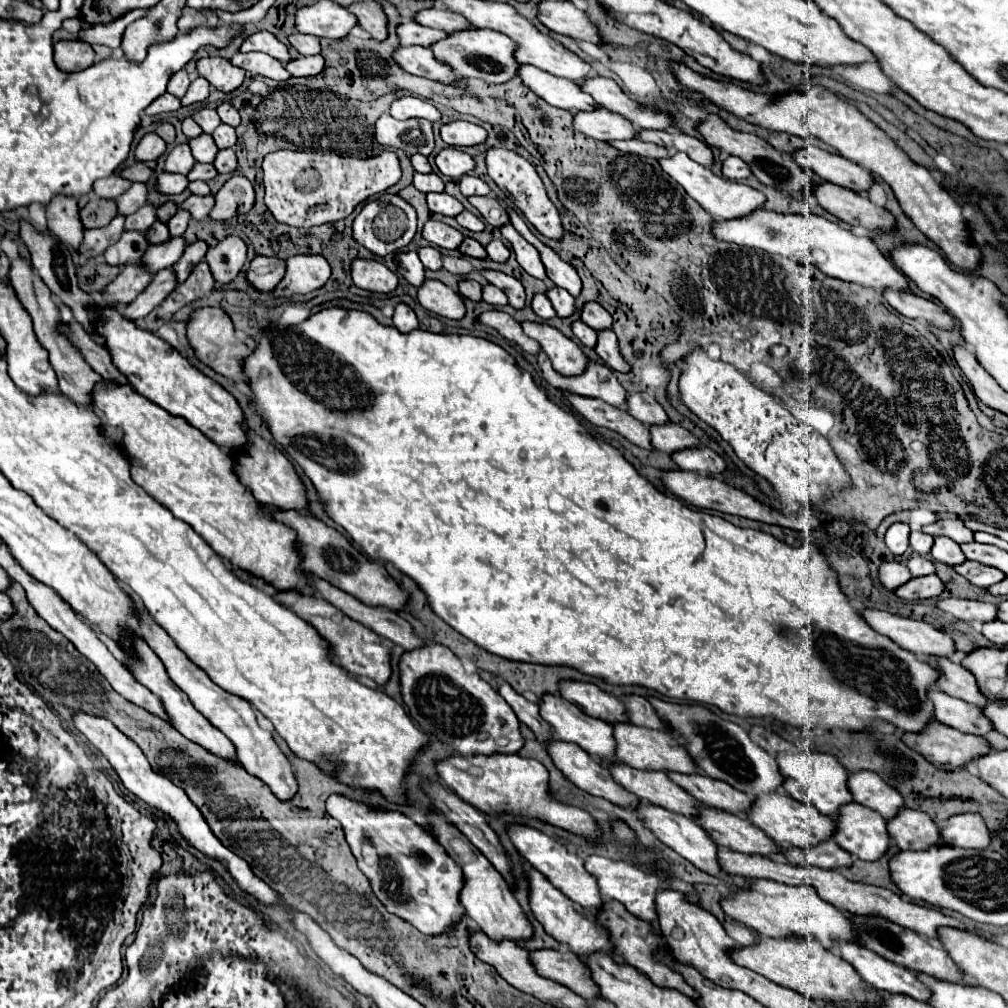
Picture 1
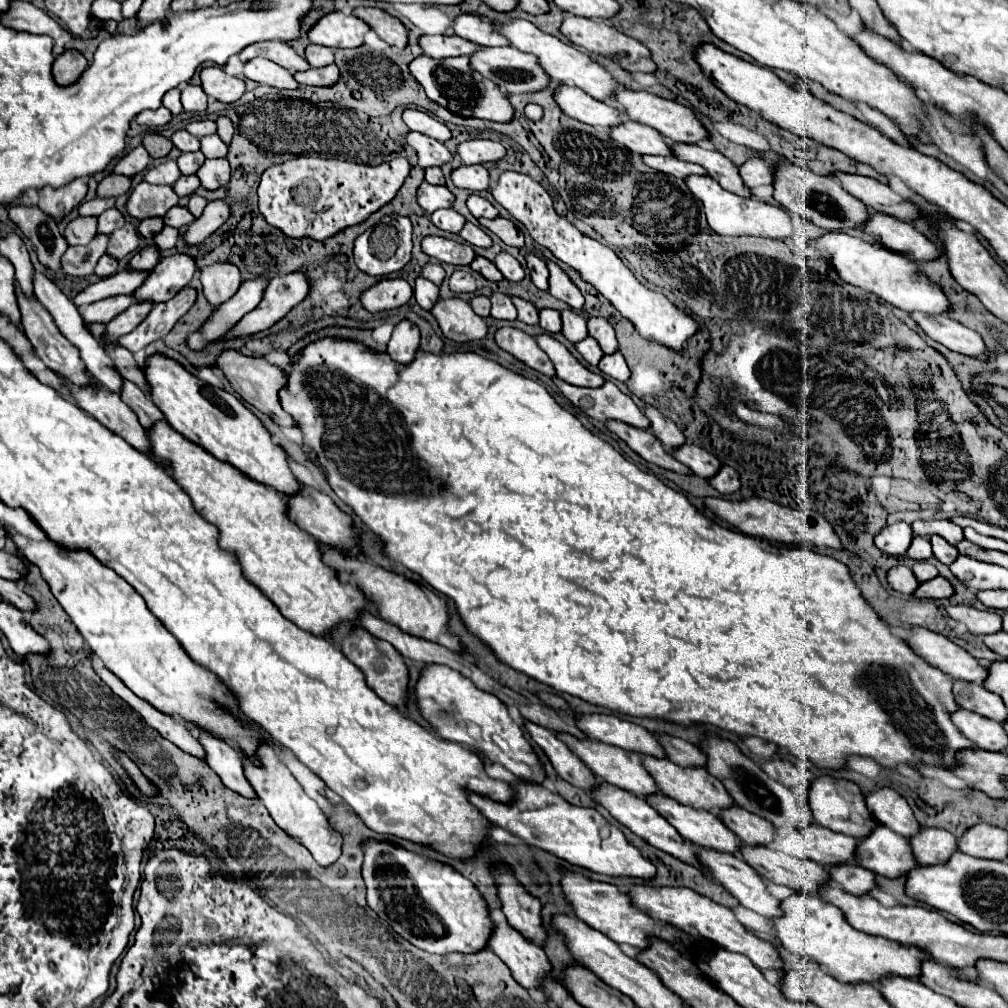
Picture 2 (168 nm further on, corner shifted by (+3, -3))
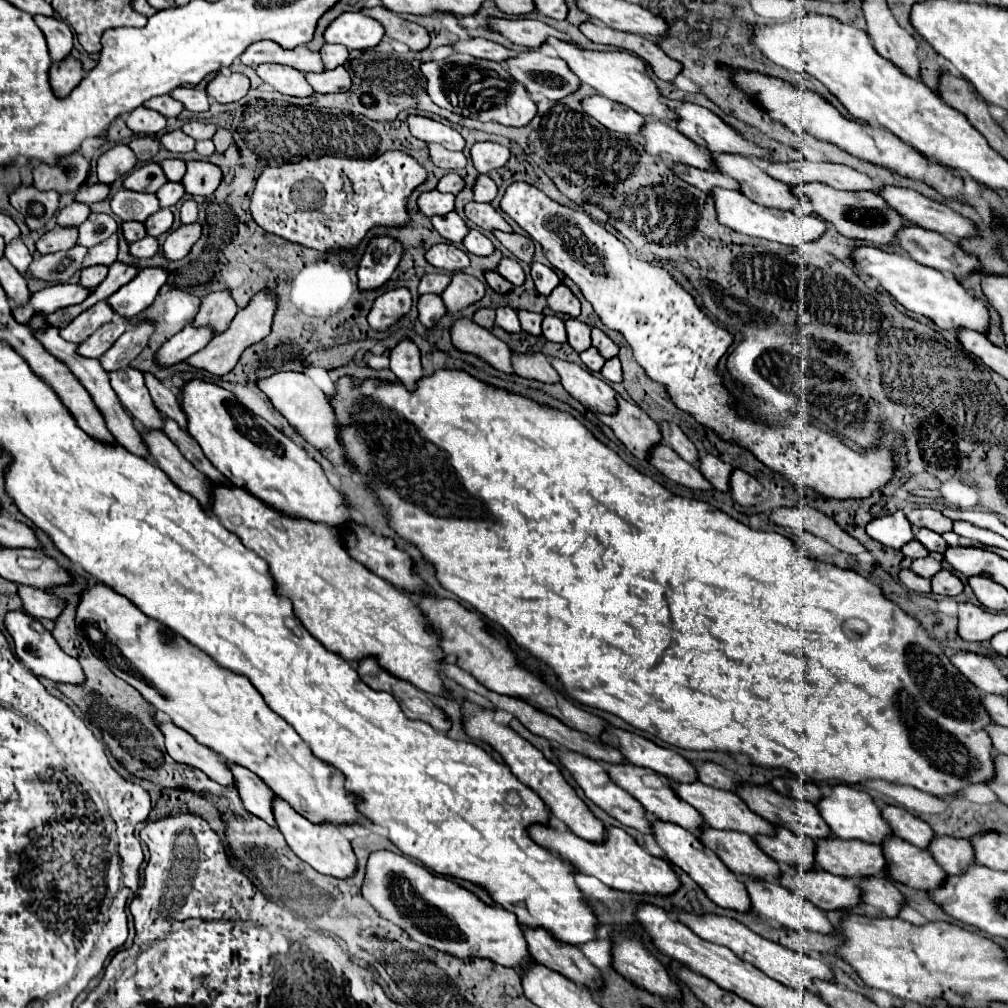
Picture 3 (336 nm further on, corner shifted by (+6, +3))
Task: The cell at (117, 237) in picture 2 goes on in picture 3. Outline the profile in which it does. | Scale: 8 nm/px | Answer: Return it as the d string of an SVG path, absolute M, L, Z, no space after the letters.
M110 236L106 242L94 246L88 250L84 262L82 262L82 268L88 268L88 266L110 266L116 262L116 254L118 254L118 236Z

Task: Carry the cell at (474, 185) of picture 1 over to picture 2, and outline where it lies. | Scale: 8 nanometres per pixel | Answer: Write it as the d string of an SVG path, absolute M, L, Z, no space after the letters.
M471 194L471 196L467 198L467 208L471 210L471 214L473 214L475 218L481 218L481 216L485 216L485 218L495 218L495 216L497 216L495 206L493 206L489 200L485 200L483 196L479 196L479 194Z

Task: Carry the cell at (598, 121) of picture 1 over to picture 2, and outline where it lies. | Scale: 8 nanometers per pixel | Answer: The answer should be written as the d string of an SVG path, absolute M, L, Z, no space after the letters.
M625 120L625 124L609 128L609 134L617 144L623 144L627 150L637 154L659 154L659 156L671 154L665 138L657 130L639 122Z

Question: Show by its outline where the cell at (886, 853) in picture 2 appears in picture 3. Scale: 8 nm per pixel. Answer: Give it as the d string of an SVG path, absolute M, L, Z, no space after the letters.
M898 836L888 838L882 848L888 860L890 876L900 884L906 884L914 890L932 892L948 878L948 874L944 874L928 850L916 848Z

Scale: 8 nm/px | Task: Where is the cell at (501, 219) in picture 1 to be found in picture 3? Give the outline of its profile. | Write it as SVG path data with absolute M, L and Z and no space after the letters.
M494 232L494 236L500 240L500 244L504 248L508 248L518 260L532 264L532 256L534 256L534 242L522 234L506 234L506 232Z

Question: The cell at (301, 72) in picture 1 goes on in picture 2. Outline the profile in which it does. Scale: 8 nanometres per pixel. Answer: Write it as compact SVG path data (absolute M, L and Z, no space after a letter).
M329 64L327 68L309 68L305 72L295 72L293 78L299 84L309 84L309 86L329 86L335 84L339 78L339 70L335 64Z

